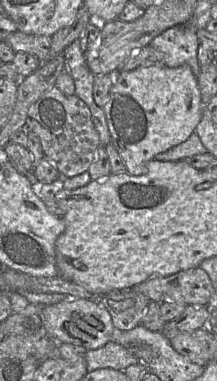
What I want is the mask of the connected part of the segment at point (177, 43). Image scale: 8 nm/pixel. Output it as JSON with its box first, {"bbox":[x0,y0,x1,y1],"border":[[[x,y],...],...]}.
{"bbox":[149,23,200,79],"border":[[[190,23],[169,28],[156,36],[149,44],[163,55],[163,64],[176,68],[188,64],[198,79],[200,65],[197,58],[199,40],[196,28]]]}

